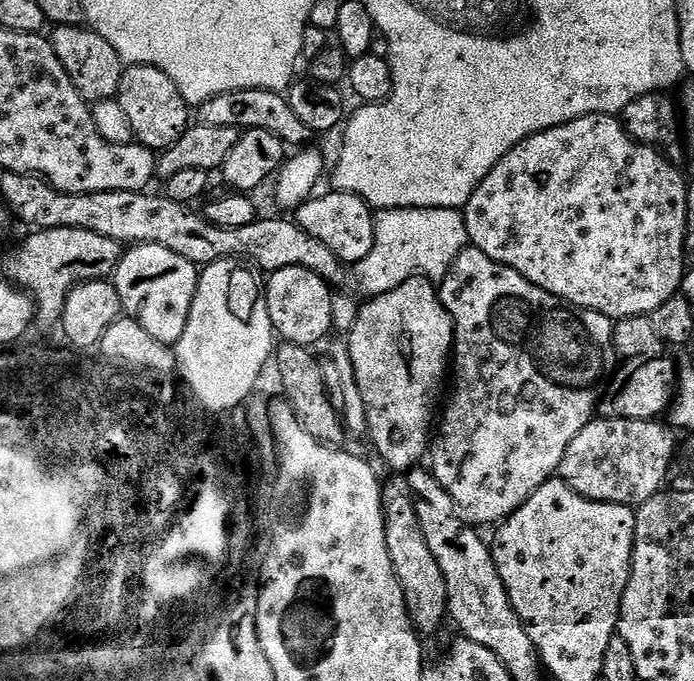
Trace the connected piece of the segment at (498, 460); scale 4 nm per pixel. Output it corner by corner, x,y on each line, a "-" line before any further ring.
471,246
463,248
458,254
458,258
454,258
450,270
444,275
443,280
439,281
438,291
440,300
450,314
452,325
456,331
454,341
456,385
452,388
452,397
449,398
448,405
445,408
443,405
442,415
439,417
438,427
435,429
434,439
430,444
430,460
432,456
430,471
433,478
444,487
446,494
450,494
450,498
456,503
460,515
469,525
492,524
491,526
496,526
507,520
514,510
521,508
530,498
530,494
534,494
534,490
538,490
538,486
542,486
547,480
553,479
559,473
562,454
566,454
566,446
570,446
570,442
566,442
568,436
560,436
560,416
562,416
562,420
566,420
566,418
570,418
568,416
570,412
576,412
576,410
570,410
568,406
590,406
588,400
594,400
594,392
576,394
576,392
564,392
564,390
550,386
546,380
542,380
536,374
534,368
566,368
566,384
610,384
614,375
612,363
617,363
618,360
612,345
613,321
597,312
591,312
585,308
574,308
570,304
564,303
554,294
550,294
546,290
534,286
526,278
522,278
522,274
518,274
518,270
494,262
489,256
482,254
482,250

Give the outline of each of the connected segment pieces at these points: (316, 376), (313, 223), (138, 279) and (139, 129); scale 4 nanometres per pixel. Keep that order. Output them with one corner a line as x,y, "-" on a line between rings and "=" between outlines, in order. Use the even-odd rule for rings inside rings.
281,343
274,352
274,366
280,371
280,380
284,383
287,403
291,404
298,422
310,434
310,438
318,438
318,442
333,446
343,445
344,424
340,421
341,413
330,402
326,394
326,382
322,378
320,360
312,357
307,347
302,344
=
328,190
325,196
320,195
313,195
295,209
296,225
310,234
310,238
316,238
318,242
322,242
322,246
332,250
345,265
354,266
362,258
366,258
366,254
370,254
370,246
374,246
376,217
373,209
352,192
=
138,244
121,255
120,265
114,273
114,283
121,309
131,319
137,320
150,338
159,344
174,346
182,338
184,325
181,322
190,314
197,277
197,265
174,254
174,250
166,250
166,246
157,244
=
133,64
125,67
115,99
120,101
122,110
126,110
126,118
130,118
133,137
145,148
166,149
178,142
178,138
182,138
190,126
190,106
182,98
178,86
174,86
167,74
154,66

